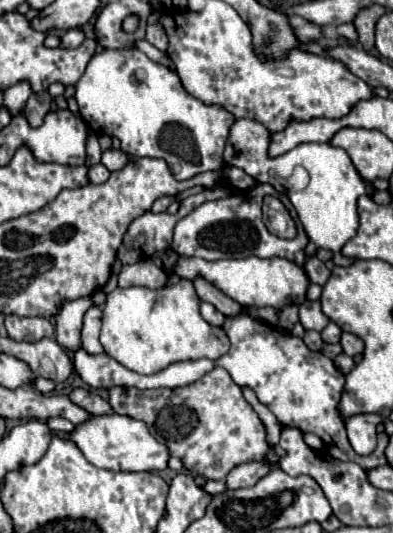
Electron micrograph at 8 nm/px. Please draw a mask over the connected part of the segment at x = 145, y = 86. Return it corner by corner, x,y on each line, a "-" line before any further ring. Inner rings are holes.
139,49
99,51
89,61
85,75
79,79
75,99
81,117
97,135
117,137
121,141
121,149
129,155
151,155
165,159
173,177
179,181
191,179
203,171
219,171
223,167
223,149
229,137
229,127
235,123
235,117
219,105
203,105
199,99
195,99
183,89
177,73
151,61

